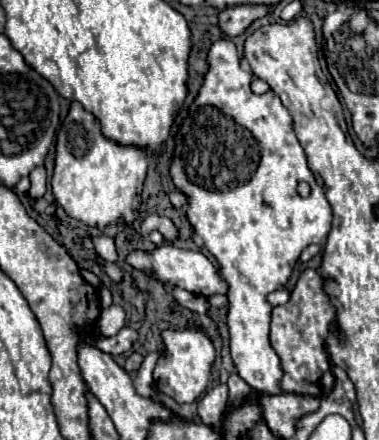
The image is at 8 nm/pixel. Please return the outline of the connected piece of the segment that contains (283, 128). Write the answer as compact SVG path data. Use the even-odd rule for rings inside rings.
M218 40L212 44L210 52L208 52L208 72L204 76L204 82L196 94L196 98L192 100L190 108L188 108L188 116L182 120L182 124L178 126L178 132L174 134L174 156L172 156L172 162L170 162L170 178L174 182L174 186L186 196L188 200L188 210L186 210L186 216L194 228L194 232L202 238L204 246L208 248L208 252L216 258L218 266L220 266L220 276L224 278L224 282L228 284L228 328L230 328L230 352L232 352L232 360L234 360L234 366L238 370L238 374L258 392L262 394L280 394L282 390L278 388L278 380L282 378L282 368L280 368L280 360L278 360L278 354L270 348L270 340L268 340L268 332L270 332L270 310L272 306L266 302L266 296L274 290L280 290L290 274L292 274L292 268L294 264L298 262L298 256L300 252L308 246L308 244L324 244L326 242L326 236L330 232L330 222L332 222L332 210L330 210L330 204L324 196L324 190L318 186L314 174L310 172L308 168L308 162L306 162L306 154L304 154L304 148L300 146L298 138L296 138L296 132L294 132L294 126L292 126L292 116L290 112L286 110L286 106L280 102L280 98L268 90L266 94L260 94L256 96L252 90L250 90L250 82L252 82L252 72L246 72L240 68L240 62L238 62L238 50L234 46L234 42L230 40ZM298 168L304 168L304 176L302 180L310 184L312 192L308 198L302 198L298 192L296 192L296 184L298 184L298 178L300 178L300 170Z

